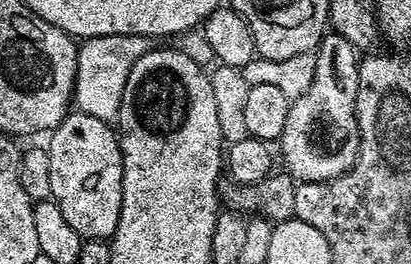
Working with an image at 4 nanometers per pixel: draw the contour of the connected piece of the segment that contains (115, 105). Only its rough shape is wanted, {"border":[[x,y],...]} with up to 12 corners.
{"border":[[141,35],[86,38],[77,55],[74,108],[114,122]]}

